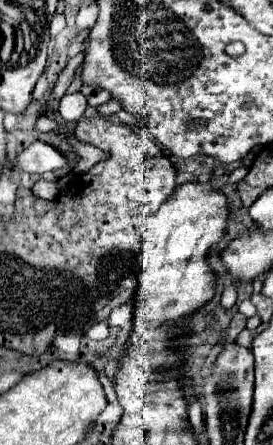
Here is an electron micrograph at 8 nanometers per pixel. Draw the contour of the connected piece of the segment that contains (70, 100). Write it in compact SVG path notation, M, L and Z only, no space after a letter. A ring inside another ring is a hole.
M80 92L62 96L62 102L60 102L60 116L62 116L66 122L80 120L82 114L84 114L84 110L86 110L86 98L84 98Z

